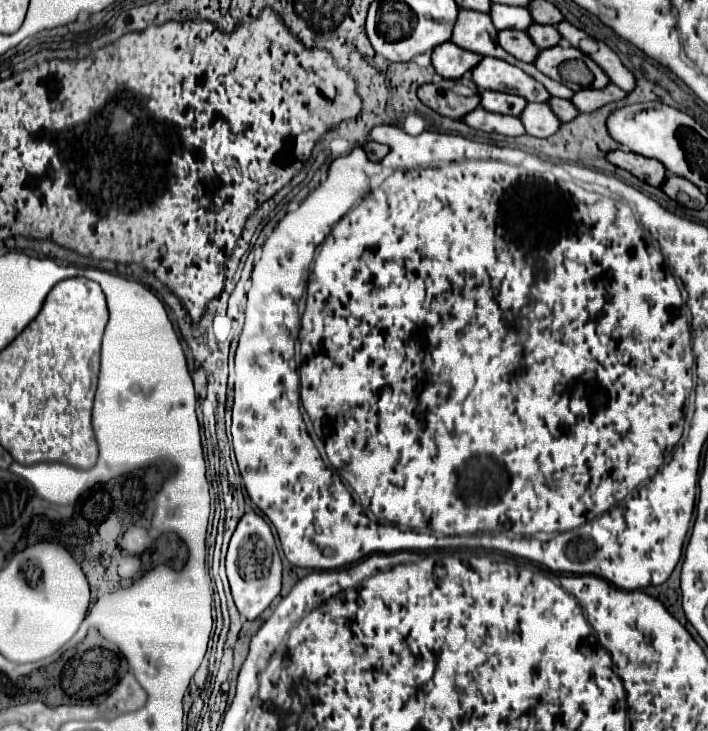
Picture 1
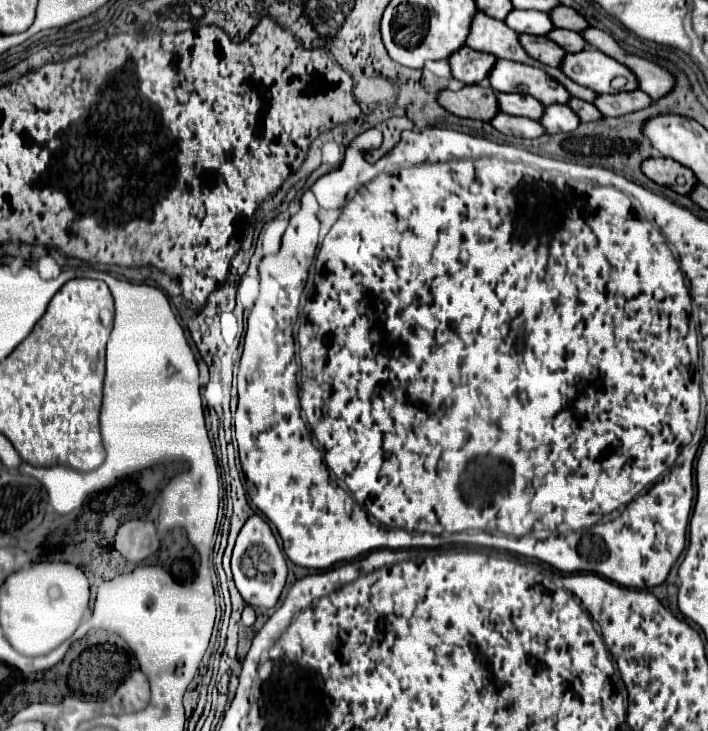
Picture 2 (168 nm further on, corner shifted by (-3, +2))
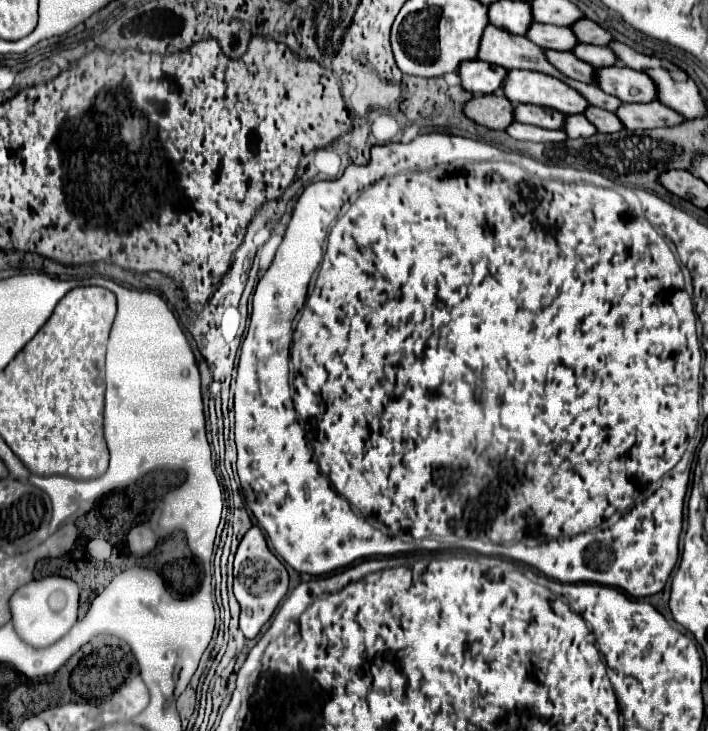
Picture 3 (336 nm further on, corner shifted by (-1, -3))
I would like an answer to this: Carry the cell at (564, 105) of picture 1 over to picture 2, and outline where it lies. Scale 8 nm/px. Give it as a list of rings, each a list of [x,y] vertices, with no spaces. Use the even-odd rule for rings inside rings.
[[[573,97],[567,105],[569,105],[573,111],[577,111],[577,115],[579,115],[581,121],[597,121],[597,119],[603,119],[601,111],[599,111],[593,103],[587,103],[587,101],[581,101],[581,99],[575,99],[575,97]]]

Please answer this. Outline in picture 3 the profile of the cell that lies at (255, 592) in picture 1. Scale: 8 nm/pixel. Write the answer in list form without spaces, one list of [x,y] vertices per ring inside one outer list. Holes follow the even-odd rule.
[[[253,526],[241,540],[237,552],[235,552],[235,582],[233,592],[237,602],[241,604],[241,618],[239,628],[245,634],[245,638],[255,638],[263,624],[273,616],[277,604],[283,600],[289,588],[289,576],[285,566],[279,562],[279,558],[269,550],[263,532]]]

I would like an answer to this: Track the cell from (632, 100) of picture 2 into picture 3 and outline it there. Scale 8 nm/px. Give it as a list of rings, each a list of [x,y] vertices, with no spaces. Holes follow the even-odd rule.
[[[653,100],[651,104],[621,104],[615,116],[623,122],[627,130],[673,126],[685,120],[681,114],[663,106],[659,100]]]

